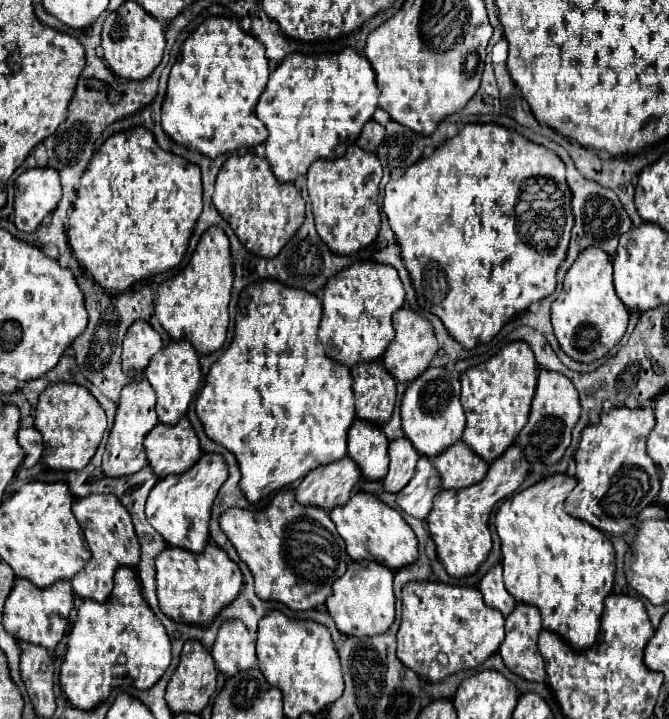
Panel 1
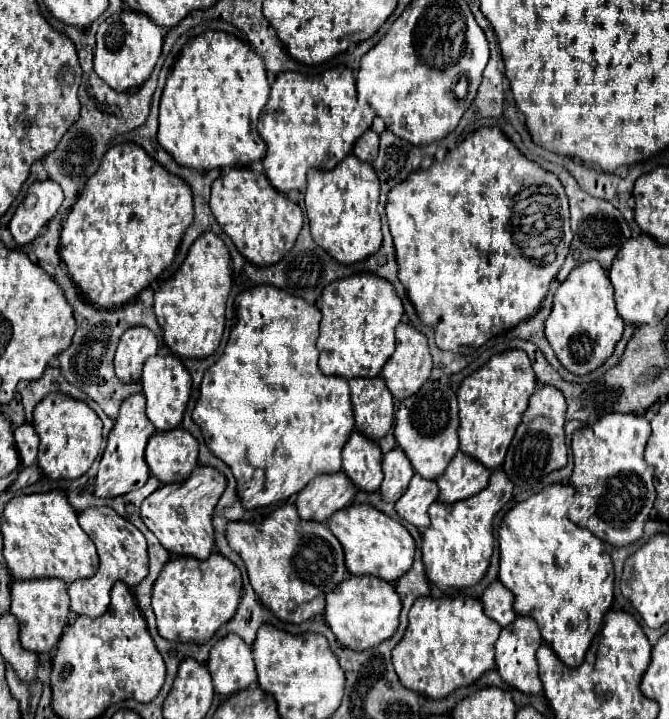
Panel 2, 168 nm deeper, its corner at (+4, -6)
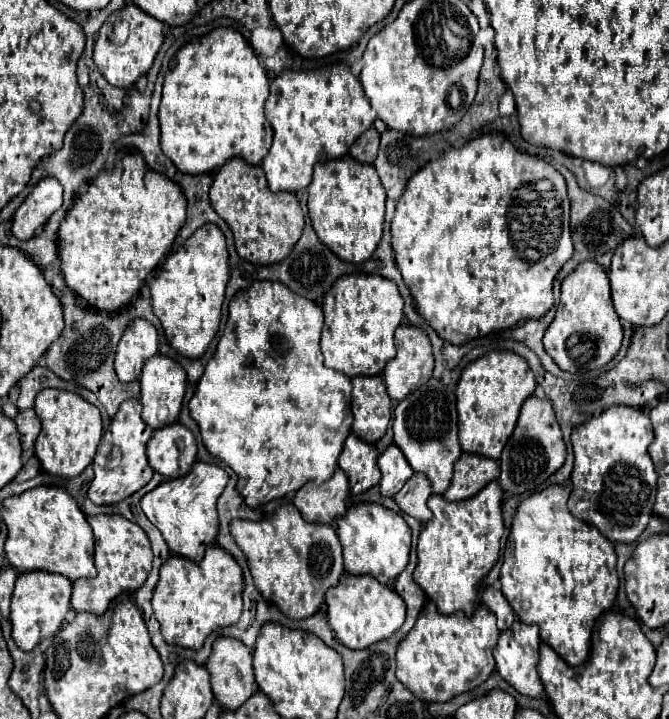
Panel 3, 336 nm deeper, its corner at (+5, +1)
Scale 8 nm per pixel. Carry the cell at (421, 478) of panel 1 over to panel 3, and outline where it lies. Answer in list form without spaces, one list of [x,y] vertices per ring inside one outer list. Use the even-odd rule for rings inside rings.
[[[414,474],[404,484],[404,488],[394,496],[394,500],[404,514],[408,514],[420,522],[428,522],[432,518],[432,512],[426,506],[426,500],[430,498],[430,494],[432,494],[432,488],[430,488],[428,478],[422,474]]]

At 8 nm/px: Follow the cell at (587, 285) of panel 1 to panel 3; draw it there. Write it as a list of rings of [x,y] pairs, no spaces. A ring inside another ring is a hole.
[[[582,262],[564,282],[556,318],[544,336],[546,352],[558,360],[564,372],[588,372],[606,366],[622,346],[620,318],[610,300],[606,272],[594,262]]]

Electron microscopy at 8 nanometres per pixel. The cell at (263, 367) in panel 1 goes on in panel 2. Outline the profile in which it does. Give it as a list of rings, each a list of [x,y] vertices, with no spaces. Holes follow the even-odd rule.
[[[259,285],[235,299],[235,313],[237,323],[231,329],[229,343],[219,361],[205,371],[201,395],[191,417],[201,427],[207,447],[231,467],[243,507],[255,509],[289,499],[315,475],[337,473],[343,445],[353,431],[353,411],[347,379],[325,375],[317,365],[315,341],[319,337],[321,311],[315,305],[277,287]]]

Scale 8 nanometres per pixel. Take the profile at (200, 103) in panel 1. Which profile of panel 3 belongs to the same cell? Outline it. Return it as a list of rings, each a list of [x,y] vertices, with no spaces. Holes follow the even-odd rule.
[[[216,28],[212,30],[210,34],[201,36],[187,42],[180,48],[175,58],[176,63],[164,76],[164,92],[162,92],[162,102],[160,102],[160,148],[162,152],[172,160],[172,164],[180,170],[180,172],[190,172],[192,176],[196,174],[202,174],[202,172],[214,172],[216,168],[220,168],[222,164],[226,164],[228,160],[232,158],[242,158],[246,160],[248,164],[260,164],[264,160],[264,156],[268,154],[270,150],[270,144],[272,144],[272,128],[270,128],[270,122],[266,120],[264,116],[264,102],[268,98],[268,76],[266,76],[266,70],[264,66],[260,64],[260,58],[254,54],[252,46],[244,40],[244,36],[240,32],[236,32],[234,28]]]

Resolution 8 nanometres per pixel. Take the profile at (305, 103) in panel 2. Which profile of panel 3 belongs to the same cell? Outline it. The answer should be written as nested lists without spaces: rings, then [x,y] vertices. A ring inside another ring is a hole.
[[[334,66],[314,72],[280,72],[270,84],[266,118],[274,128],[272,148],[262,162],[268,186],[272,192],[298,192],[312,182],[314,164],[348,154],[356,138],[374,124],[376,112],[350,68]]]

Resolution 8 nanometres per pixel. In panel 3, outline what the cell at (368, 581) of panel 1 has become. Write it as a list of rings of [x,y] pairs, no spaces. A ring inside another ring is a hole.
[[[344,574],[340,582],[326,594],[328,622],[336,638],[350,650],[368,648],[374,642],[390,638],[406,620],[404,600],[388,586],[380,584],[372,576],[352,576]]]

